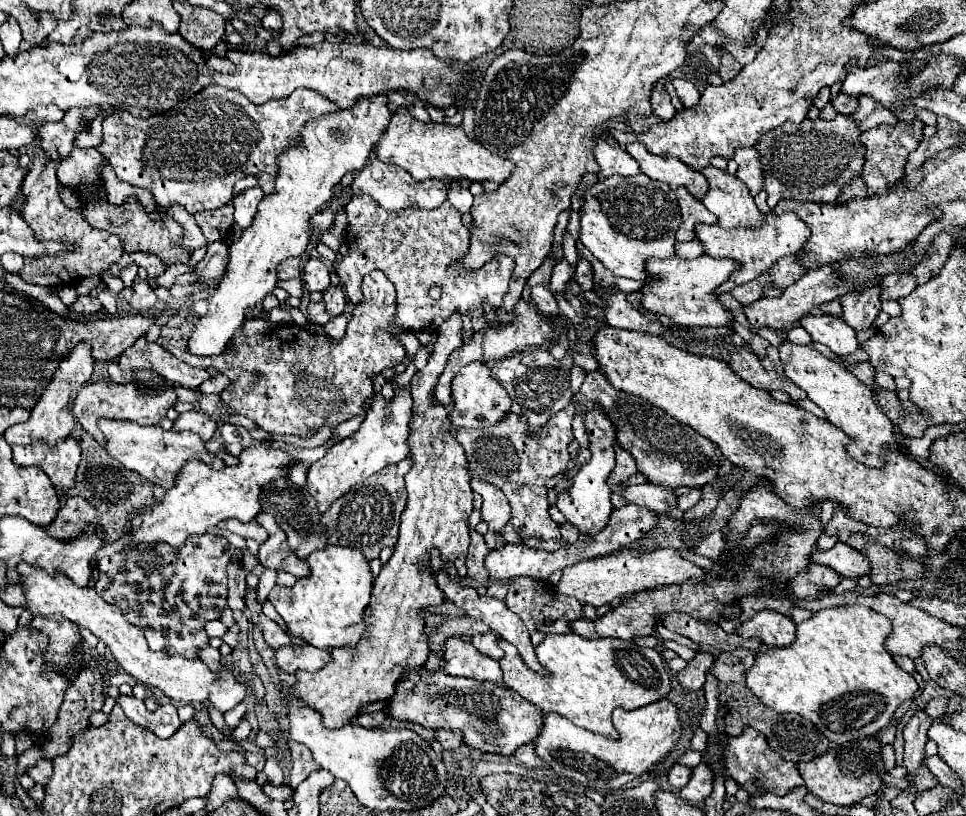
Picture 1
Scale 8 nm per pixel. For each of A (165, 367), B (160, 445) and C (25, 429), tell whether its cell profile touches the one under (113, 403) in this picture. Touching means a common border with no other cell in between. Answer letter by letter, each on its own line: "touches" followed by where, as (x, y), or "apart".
A: touches (166, 379)
B: touches (123, 420)
C: touches (73, 401)

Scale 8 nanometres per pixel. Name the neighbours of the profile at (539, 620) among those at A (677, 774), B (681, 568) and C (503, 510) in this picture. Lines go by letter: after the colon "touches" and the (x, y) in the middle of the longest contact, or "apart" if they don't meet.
A: apart
B: touches (568, 595)
C: apart

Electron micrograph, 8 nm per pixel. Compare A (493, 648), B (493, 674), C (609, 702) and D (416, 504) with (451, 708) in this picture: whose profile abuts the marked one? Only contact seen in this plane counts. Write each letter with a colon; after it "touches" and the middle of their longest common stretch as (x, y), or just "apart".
A: apart
B: touches (471, 678)
C: touches (524, 698)
D: touches (400, 680)

